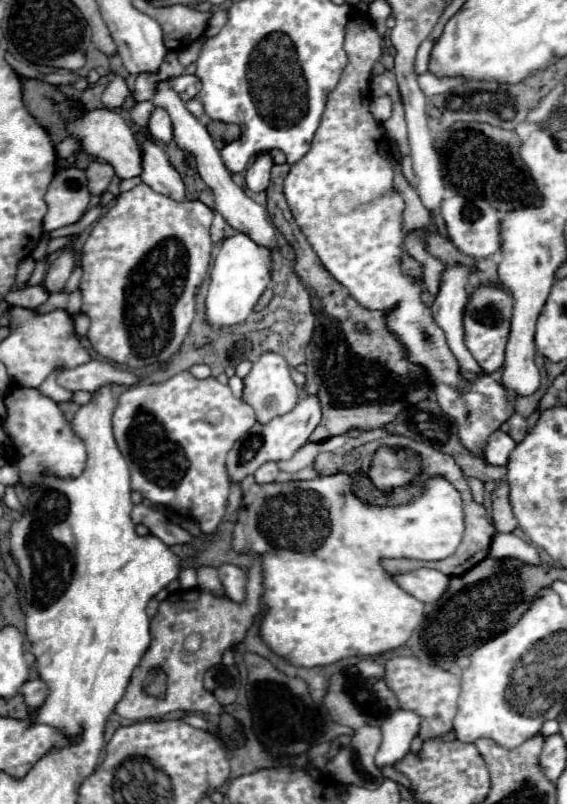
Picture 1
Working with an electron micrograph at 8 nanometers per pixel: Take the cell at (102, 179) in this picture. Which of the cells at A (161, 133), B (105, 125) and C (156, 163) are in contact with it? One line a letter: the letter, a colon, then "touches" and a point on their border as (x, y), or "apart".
A: apart
B: touches (108, 163)
C: apart

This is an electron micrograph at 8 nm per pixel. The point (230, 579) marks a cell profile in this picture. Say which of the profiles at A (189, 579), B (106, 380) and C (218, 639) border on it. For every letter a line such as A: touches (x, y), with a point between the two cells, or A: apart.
A: apart
B: apart
C: touches (244, 592)

